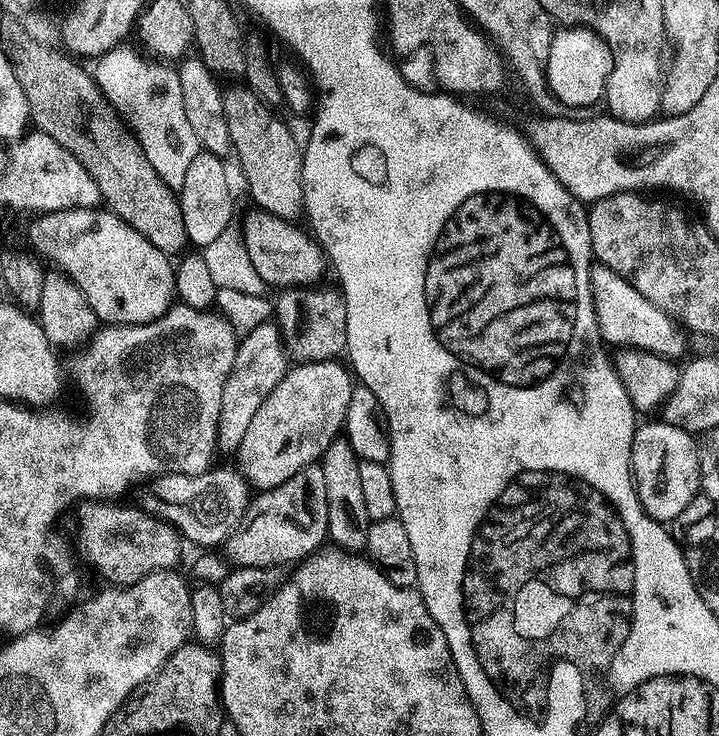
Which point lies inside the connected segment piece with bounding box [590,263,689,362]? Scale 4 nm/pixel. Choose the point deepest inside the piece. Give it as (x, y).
(624, 317)

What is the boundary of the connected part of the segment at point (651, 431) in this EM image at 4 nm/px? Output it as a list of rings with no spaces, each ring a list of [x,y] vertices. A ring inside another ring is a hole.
[[[641,423],[632,443],[632,478],[644,512],[655,520],[671,522],[700,491],[699,450],[693,433],[685,428]]]

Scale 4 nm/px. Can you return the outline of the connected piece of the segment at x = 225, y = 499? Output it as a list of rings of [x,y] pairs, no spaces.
[[[213,466],[202,474],[178,474],[165,472],[151,477],[148,493],[142,507],[145,512],[159,516],[172,525],[185,541],[201,544],[204,550],[212,550],[223,545],[228,537],[244,523],[244,516],[250,505],[250,485],[244,473],[232,468]]]

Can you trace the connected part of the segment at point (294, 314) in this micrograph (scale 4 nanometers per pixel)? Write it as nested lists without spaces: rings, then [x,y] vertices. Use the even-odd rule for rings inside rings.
[[[293,286],[283,289],[274,300],[274,318],[279,324],[284,345],[296,362],[337,359],[347,349],[346,302],[339,287]]]

